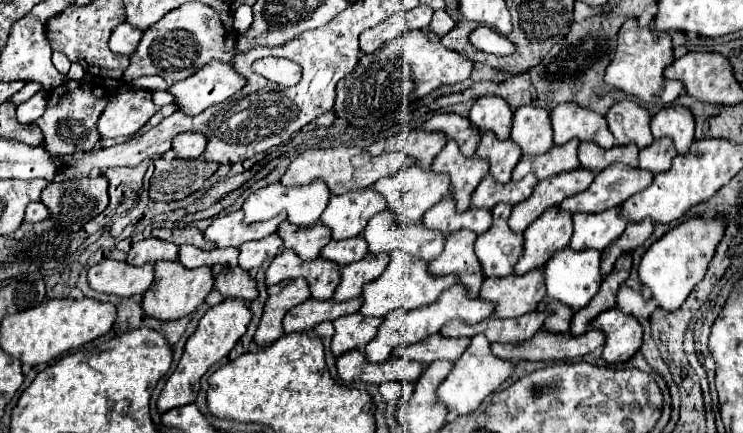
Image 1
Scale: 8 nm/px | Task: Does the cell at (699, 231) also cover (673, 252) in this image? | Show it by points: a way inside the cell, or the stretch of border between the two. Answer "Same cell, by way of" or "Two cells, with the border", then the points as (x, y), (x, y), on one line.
Same cell, by way of (691, 249)

